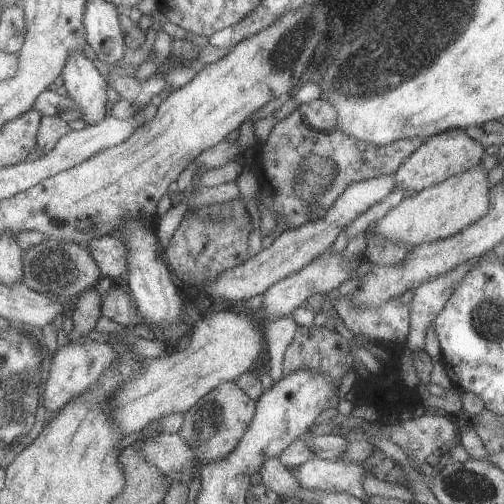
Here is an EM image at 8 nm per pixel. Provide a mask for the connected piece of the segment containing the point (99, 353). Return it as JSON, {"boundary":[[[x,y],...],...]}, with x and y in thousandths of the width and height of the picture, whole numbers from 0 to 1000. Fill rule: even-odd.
{"boundary":[[[187,673],[159,681],[117,685],[99,710],[99,736],[87,766],[85,806],[101,823],[113,817],[131,798],[173,774],[204,736],[226,716],[230,698],[212,679],[192,679]]]}

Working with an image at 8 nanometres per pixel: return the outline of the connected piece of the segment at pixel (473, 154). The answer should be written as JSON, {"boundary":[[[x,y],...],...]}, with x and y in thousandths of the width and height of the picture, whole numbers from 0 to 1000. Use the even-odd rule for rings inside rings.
{"boundary":[[[891,256],[865,268],[847,272],[827,292],[827,298],[813,306],[804,321],[790,329],[790,335],[776,347],[782,373],[800,381],[829,383],[835,377],[879,361],[893,349],[911,345],[915,339],[931,337],[937,329],[948,327],[962,310],[960,290],[944,278],[931,274],[923,256]]]}

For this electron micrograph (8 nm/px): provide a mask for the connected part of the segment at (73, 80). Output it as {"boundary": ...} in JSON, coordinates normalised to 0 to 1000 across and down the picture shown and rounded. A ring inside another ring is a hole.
{"boundary":[[[145,101],[119,143],[133,188],[155,214],[159,236],[173,248],[200,242],[214,218],[212,169],[165,101]]]}

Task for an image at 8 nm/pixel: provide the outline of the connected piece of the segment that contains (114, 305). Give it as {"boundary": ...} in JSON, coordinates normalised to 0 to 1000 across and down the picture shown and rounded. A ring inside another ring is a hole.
{"boundary":[[[222,563],[202,591],[198,627],[208,627],[208,631],[234,637],[250,647],[280,641],[282,631],[260,593],[262,587],[256,587],[238,563]]]}

